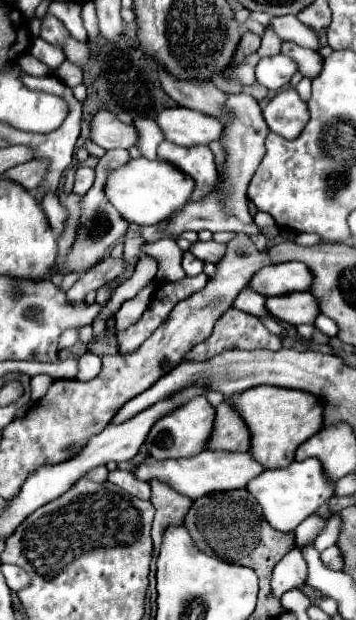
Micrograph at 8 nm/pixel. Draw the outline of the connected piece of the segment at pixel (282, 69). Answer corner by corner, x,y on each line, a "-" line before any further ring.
286,54
262,58
256,66
256,80
268,90
280,90
290,84
290,78
298,72
298,66

